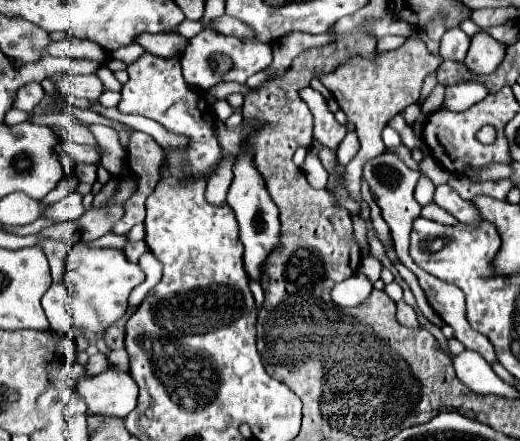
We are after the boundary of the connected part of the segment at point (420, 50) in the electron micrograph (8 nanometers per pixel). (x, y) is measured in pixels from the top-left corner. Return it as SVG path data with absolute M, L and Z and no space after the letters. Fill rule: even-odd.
M410 36L400 48L390 50L390 52L374 52L374 58L364 58L364 56L350 56L342 66L338 66L334 72L328 74L316 74L320 82L334 94L338 106L346 112L348 122L356 126L356 134L360 138L360 150L354 156L352 162L346 164L346 174L344 174L344 184L346 192L352 200L360 204L360 210L352 214L354 222L354 240L360 248L360 254L368 254L368 226L370 220L362 216L362 192L360 192L360 178L362 178L362 168L368 160L378 156L380 152L386 150L382 142L382 130L388 124L388 120L396 114L400 114L408 104L416 102L420 96L422 80L440 66L442 58L432 56L426 50L426 44L418 36Z

